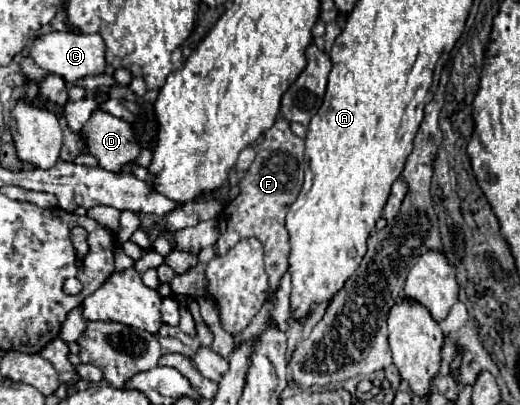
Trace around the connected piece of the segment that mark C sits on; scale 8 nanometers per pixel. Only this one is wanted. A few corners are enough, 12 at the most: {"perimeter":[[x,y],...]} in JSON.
{"perimeter":[[51,31],[35,39],[41,69],[75,81],[105,71],[99,33]]}

